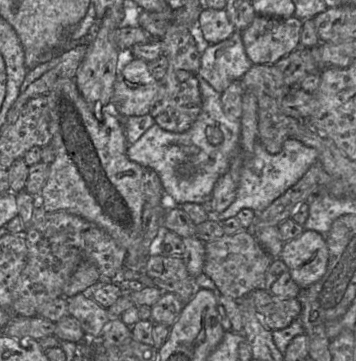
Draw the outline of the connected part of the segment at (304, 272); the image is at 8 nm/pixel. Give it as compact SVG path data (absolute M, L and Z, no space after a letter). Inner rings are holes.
M304 230L299 237L284 243L279 259L286 264L295 283L307 289L326 273L329 249L320 233Z

